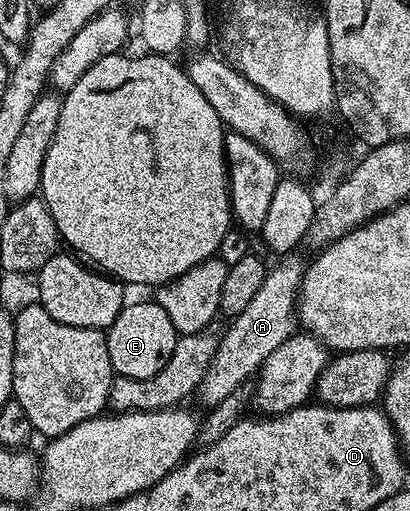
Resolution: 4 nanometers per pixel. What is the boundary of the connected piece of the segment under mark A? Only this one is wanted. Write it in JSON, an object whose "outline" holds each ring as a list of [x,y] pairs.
{"outline":[[[287,255],[282,258],[279,266],[272,268],[267,274],[265,283],[261,283],[261,291],[253,295],[249,307],[245,311],[234,314],[231,326],[219,339],[219,346],[205,371],[205,379],[197,390],[198,396],[203,396],[204,406],[210,407],[221,403],[237,387],[247,385],[249,379],[258,374],[263,361],[285,343],[297,329],[297,302],[299,300],[299,285],[303,281],[305,265],[295,258]]]}

